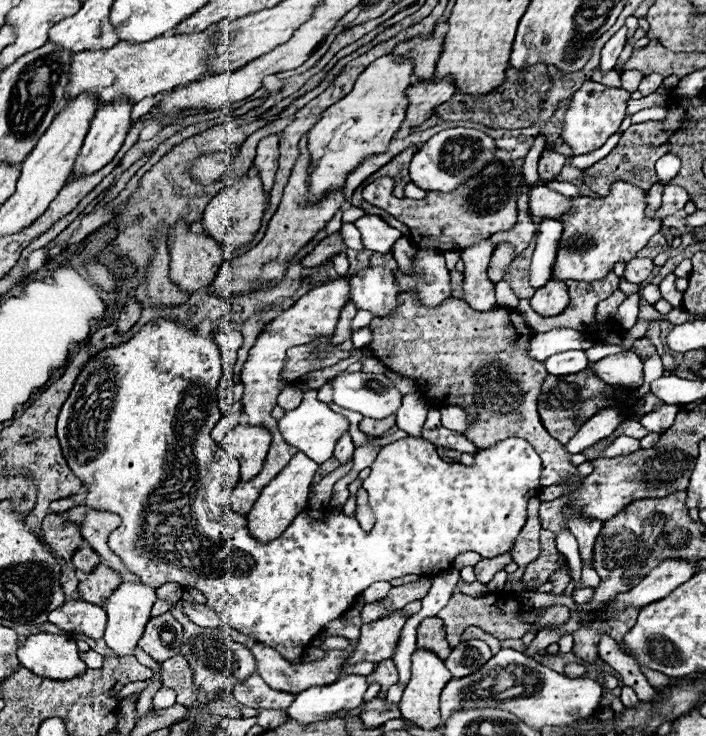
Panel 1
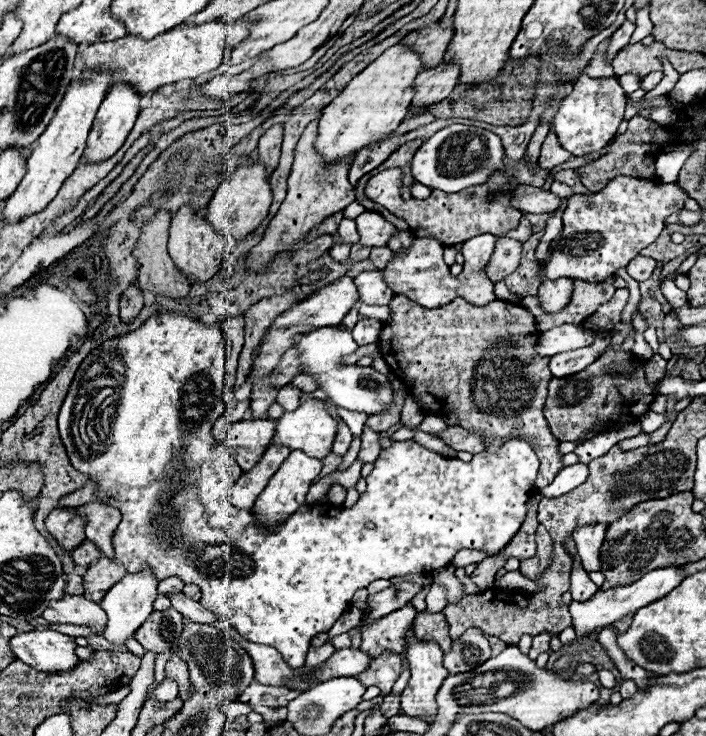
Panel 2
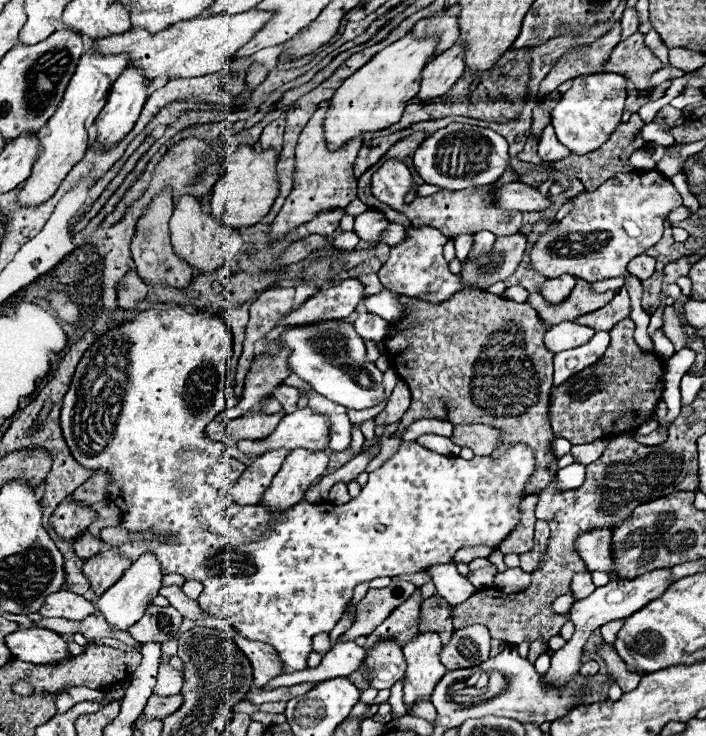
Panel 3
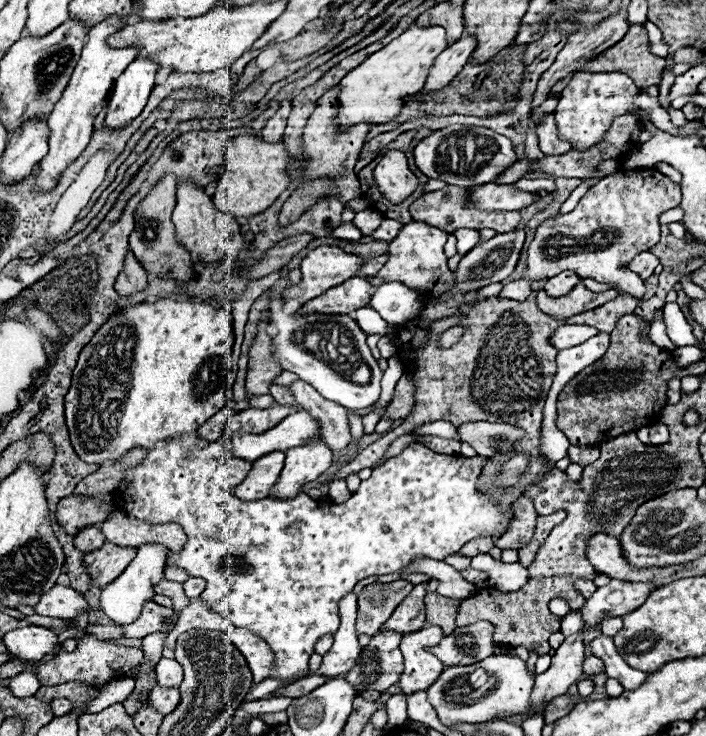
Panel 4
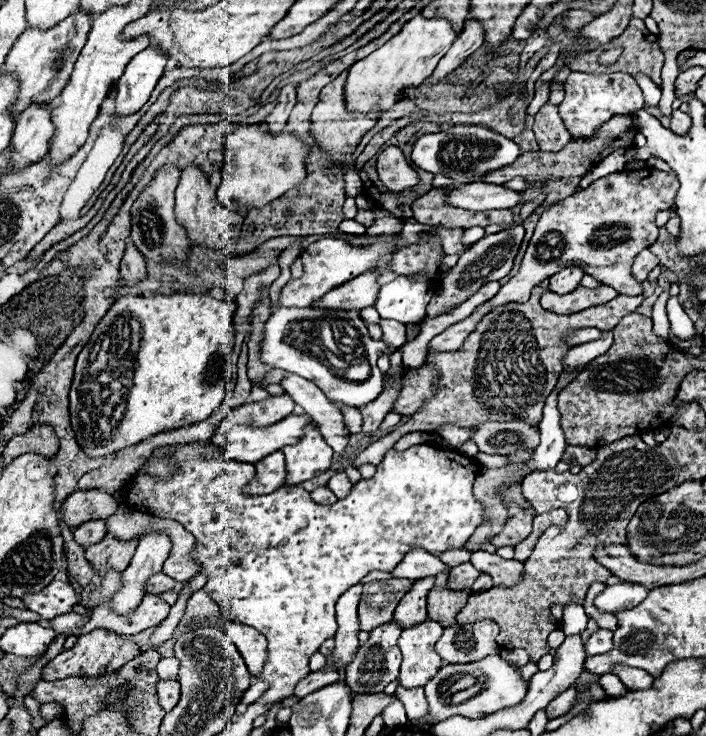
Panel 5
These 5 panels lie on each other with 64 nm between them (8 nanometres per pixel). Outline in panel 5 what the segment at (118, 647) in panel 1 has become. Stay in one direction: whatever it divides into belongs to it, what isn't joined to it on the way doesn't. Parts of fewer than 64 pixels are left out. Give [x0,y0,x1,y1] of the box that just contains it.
[108,534,170,616]

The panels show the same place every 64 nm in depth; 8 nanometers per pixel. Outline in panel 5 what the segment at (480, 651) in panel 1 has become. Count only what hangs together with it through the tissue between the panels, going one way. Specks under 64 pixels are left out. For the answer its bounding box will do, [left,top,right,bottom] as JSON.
[434,620,498,664]

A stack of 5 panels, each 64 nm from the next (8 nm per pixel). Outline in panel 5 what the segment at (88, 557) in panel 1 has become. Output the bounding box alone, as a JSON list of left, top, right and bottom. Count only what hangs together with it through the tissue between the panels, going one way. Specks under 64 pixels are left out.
[74,520,106,546]

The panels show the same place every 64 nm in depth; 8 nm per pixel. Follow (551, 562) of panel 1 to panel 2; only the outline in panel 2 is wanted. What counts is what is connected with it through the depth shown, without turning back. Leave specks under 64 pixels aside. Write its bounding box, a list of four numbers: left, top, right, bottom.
[520,526,554,580]

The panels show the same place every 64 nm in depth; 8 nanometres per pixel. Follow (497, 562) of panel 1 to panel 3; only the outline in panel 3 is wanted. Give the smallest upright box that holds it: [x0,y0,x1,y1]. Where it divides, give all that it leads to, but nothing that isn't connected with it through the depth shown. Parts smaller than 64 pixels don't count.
[468,564,496,590]

